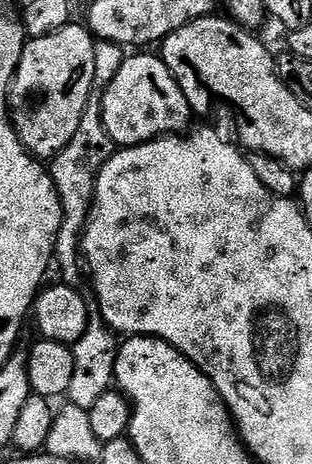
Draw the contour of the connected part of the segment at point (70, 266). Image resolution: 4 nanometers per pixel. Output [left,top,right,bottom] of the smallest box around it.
[49,40,126,287]

